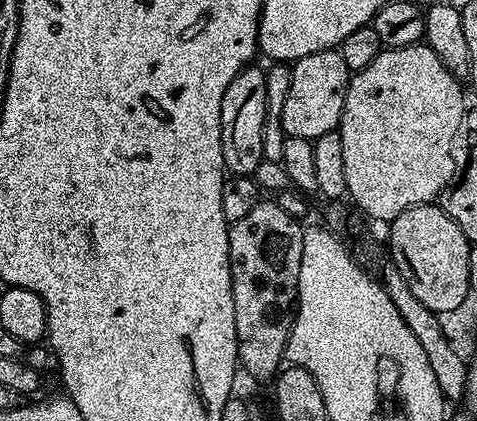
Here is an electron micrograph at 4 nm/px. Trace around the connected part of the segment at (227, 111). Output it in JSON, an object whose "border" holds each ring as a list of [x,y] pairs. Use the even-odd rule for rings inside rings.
{"border":[[[255,66],[244,67],[241,73],[237,73],[237,77],[233,77],[233,81],[229,81],[229,89],[225,89],[225,97],[221,101],[223,166],[231,175],[254,176],[255,170],[264,160],[263,130],[267,120],[267,73],[262,66]]]}

